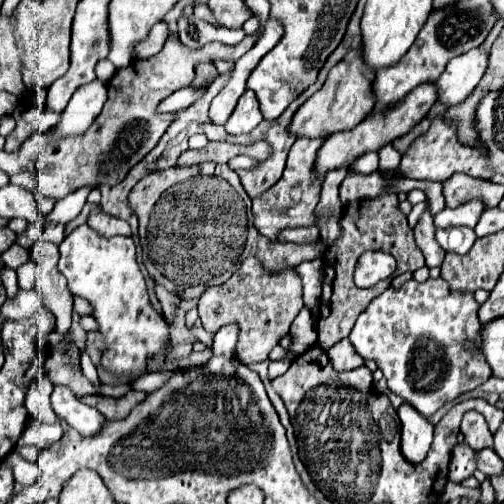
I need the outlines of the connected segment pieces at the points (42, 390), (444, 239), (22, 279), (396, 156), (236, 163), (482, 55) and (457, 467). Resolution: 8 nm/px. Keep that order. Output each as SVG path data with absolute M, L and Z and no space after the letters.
M41 378L31 384L27 394L27 408L35 420L43 420L47 424L55 424L59 418L53 412L53 406L49 404L49 394L53 390L53 384L49 378Z
M437 228L437 242L447 250L455 254L467 254L475 242L475 232L471 228Z
M23 264L17 268L17 276L19 276L19 286L23 288L35 288L35 280L39 276L39 266L37 264Z
M387 144L379 150L379 168L381 170L395 172L399 168L399 164L401 164L401 154L391 144Z
M237 156L234 157L233 159L231 159L228 162L228 166L237 171L239 169L247 169L250 170L251 168L253 168L253 166L255 166L255 164L257 163L256 160L248 157L248 156Z
M481 48L469 50L449 60L445 72L437 78L437 100L445 108L459 106L479 84L487 68L487 52Z
M465 442L457 443L453 448L449 465L448 479L460 483L474 475L477 470L475 452Z

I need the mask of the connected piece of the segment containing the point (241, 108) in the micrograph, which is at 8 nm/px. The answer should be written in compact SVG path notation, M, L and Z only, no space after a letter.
M245 90L245 94L239 98L239 104L237 104L235 112L231 114L229 122L225 124L225 130L229 134L247 134L261 120L263 120L263 116L261 116L255 92L253 90Z

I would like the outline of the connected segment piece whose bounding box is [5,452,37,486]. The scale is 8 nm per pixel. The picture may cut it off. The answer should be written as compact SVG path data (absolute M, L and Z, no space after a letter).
M11 452L11 454L5 458L5 462L11 466L13 476L15 476L15 480L17 480L19 484L29 486L29 484L33 484L33 480L37 478L37 466L31 464L29 460L21 458L17 452Z

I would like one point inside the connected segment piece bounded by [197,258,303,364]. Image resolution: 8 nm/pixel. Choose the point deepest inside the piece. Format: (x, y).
(263, 305)

